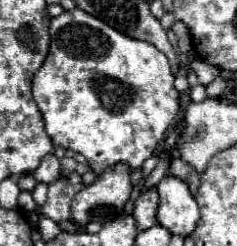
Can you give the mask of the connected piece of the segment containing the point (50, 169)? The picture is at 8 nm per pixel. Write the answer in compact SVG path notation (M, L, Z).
M49 153L41 159L39 167L33 171L33 177L41 183L53 183L55 179L59 179L59 171L61 171L59 159L53 153Z

